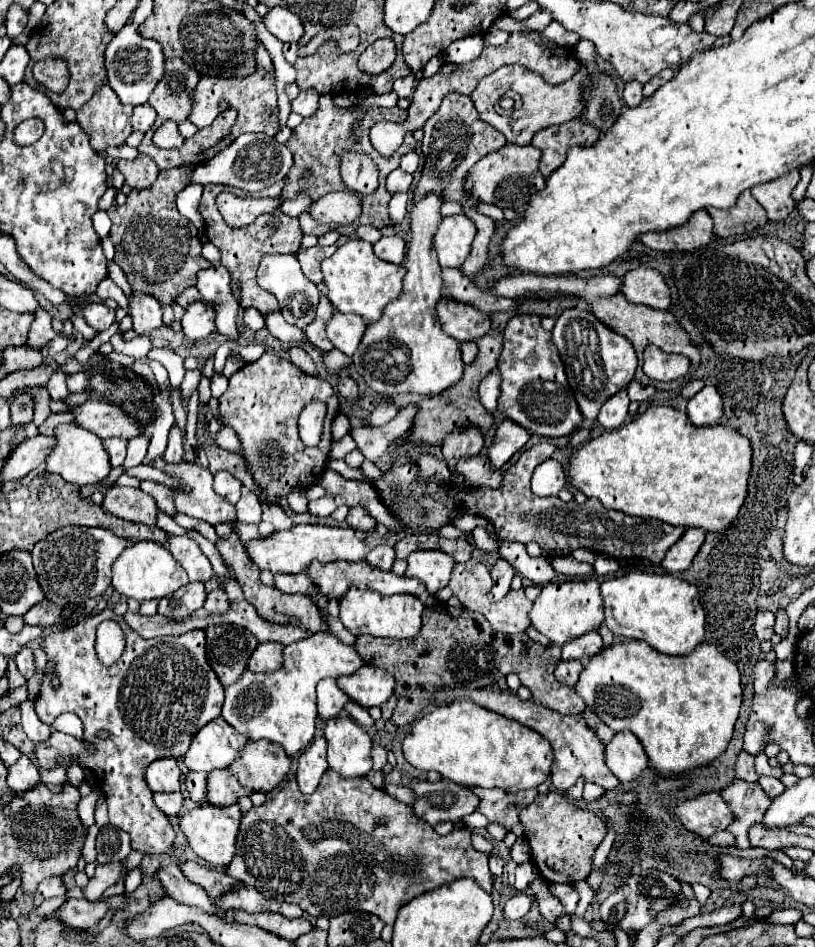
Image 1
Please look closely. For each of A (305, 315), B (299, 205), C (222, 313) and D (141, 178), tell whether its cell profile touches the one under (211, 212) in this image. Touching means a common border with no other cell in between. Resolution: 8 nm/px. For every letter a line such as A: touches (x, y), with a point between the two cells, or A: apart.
A: touches (267, 289)
B: touches (287, 214)
C: touches (228, 271)
D: apart

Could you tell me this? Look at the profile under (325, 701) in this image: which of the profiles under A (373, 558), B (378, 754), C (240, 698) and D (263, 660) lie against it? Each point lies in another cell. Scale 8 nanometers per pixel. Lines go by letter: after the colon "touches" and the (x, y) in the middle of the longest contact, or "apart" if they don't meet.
A: apart
B: apart
C: touches (316, 693)
D: apart

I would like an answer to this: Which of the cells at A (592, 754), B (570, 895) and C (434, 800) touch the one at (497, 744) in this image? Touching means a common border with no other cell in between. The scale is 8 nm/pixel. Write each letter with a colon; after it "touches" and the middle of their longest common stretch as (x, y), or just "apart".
A: touches (511, 719)
B: apart
C: touches (454, 782)

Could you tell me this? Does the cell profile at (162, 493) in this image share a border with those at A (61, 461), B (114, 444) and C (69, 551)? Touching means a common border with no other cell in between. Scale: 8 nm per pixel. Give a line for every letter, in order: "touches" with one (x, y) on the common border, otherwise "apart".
A: apart
B: apart
C: apart

